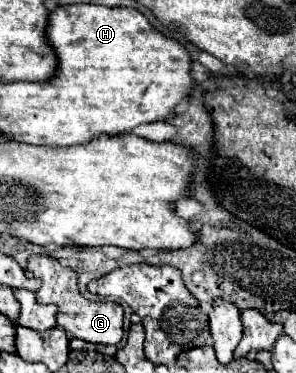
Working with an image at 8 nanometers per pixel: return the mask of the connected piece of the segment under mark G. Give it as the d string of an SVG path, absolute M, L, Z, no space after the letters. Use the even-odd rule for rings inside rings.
M31 256L27 270L41 280L41 288L37 292L39 304L55 304L57 310L57 326L61 326L71 338L85 340L89 344L119 344L123 338L123 308L115 302L85 300L77 290L77 274L63 266L59 260L51 256Z

